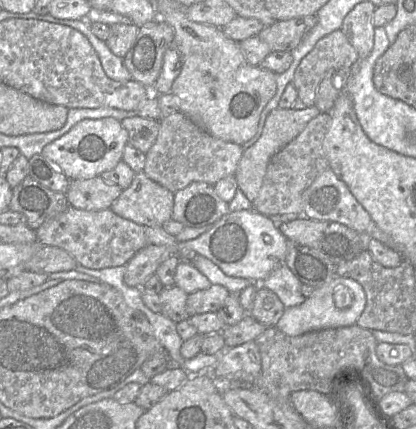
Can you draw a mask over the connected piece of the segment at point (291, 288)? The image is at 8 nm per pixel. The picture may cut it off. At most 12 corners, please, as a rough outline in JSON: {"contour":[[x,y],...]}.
{"contour":[[285,263],[260,285],[274,292],[285,308],[306,299],[302,283]]}

